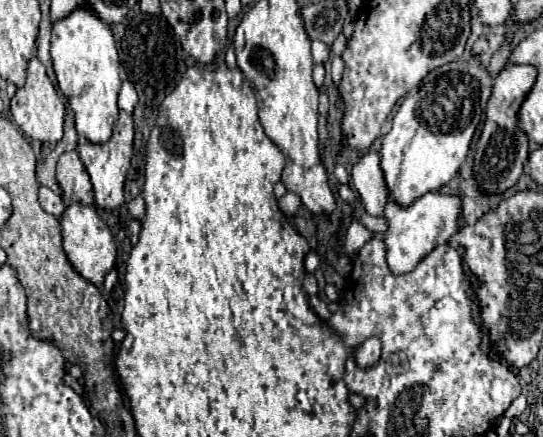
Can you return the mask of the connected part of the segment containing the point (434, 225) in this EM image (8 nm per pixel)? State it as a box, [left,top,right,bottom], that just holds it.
[382,191,460,275]

